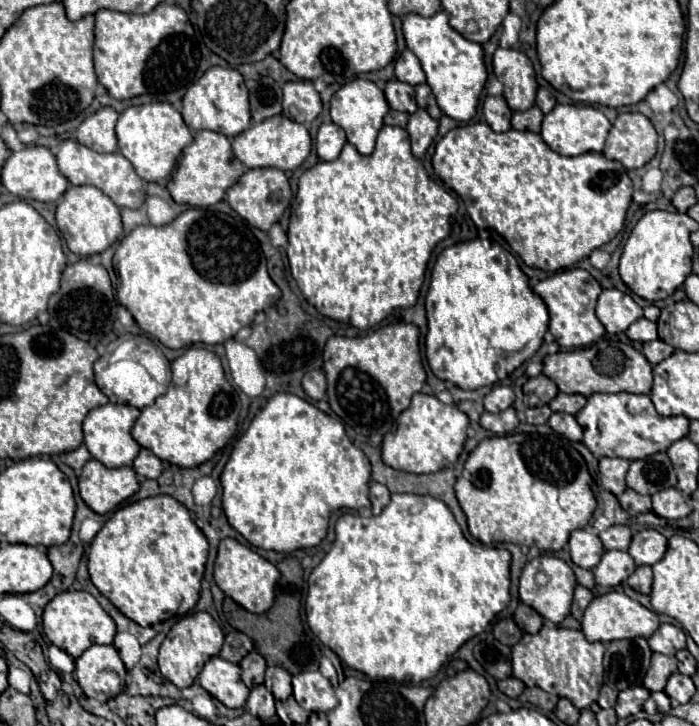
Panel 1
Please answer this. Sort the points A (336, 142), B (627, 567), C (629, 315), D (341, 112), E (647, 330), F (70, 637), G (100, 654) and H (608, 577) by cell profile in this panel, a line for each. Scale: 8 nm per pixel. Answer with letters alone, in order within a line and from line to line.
A
B H
C
D
E
F
G

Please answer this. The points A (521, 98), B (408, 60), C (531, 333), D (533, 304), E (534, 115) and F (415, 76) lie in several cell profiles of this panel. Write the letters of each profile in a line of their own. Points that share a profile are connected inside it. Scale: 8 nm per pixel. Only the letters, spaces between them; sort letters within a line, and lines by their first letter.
A
B F
C D
E

